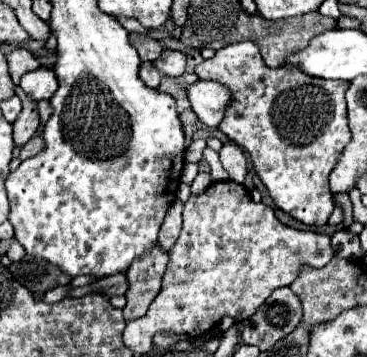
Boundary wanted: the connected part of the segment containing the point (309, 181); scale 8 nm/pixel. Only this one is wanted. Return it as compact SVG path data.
M253 41L231 43L219 49L211 59L195 67L195 73L201 79L217 81L227 85L233 91L233 101L225 111L225 117L219 125L223 135L243 147L253 161L253 167L267 187L273 203L295 217L305 225L323 225L327 223L333 211L333 193L329 191L329 173L333 171L337 159L341 157L345 145L349 143L349 119L345 93L349 83L345 81L325 81L319 77L309 77L301 69L271 69L263 63L261 51Z

